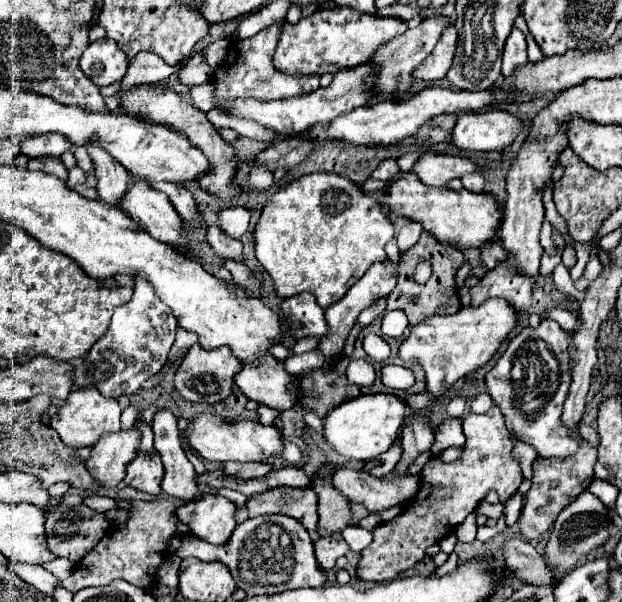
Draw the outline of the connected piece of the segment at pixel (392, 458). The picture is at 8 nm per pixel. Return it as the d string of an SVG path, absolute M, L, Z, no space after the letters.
M397 438L397 440L393 442L393 446L391 446L385 454L381 454L375 458L375 460L383 460L383 464L381 464L379 468L375 468L373 474L375 474L375 476L385 476L387 472L393 470L393 466L397 464L399 458L401 458L401 438Z

